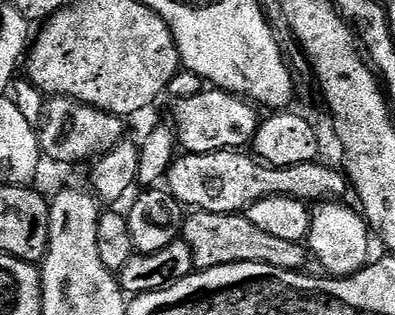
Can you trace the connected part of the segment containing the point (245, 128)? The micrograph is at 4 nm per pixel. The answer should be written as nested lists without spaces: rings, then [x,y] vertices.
[[[205,90],[190,98],[176,100],[173,105],[174,135],[185,153],[240,150],[251,145],[258,115],[255,112],[257,109],[243,95],[227,90]]]

